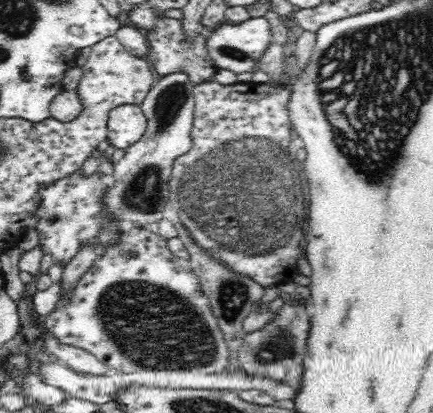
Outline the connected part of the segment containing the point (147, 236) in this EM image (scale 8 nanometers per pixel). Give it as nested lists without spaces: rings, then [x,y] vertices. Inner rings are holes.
[[[128,226],[120,244],[105,249],[95,266],[83,274],[79,284],[75,284],[73,298],[66,298],[61,290],[56,311],[44,319],[45,329],[61,342],[87,350],[101,362],[119,370],[129,370],[127,366],[135,362],[141,370],[143,366],[145,370],[147,366],[193,368],[205,366],[213,360],[230,364],[226,338],[209,308],[207,297],[201,294],[198,278],[179,265],[179,258],[169,251],[166,241],[142,226]]]

